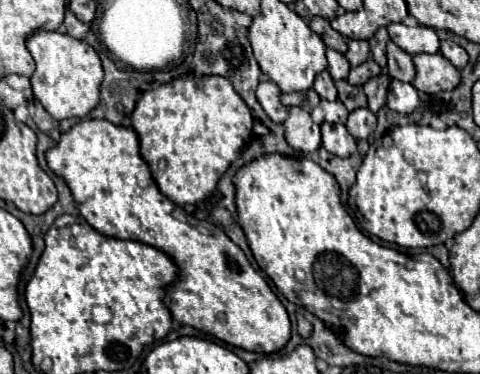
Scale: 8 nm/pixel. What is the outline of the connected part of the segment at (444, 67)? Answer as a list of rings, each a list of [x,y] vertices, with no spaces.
[[[440,52],[438,54],[416,54],[416,78],[414,86],[422,92],[436,94],[440,90],[454,90],[460,84],[460,70],[452,66]]]

